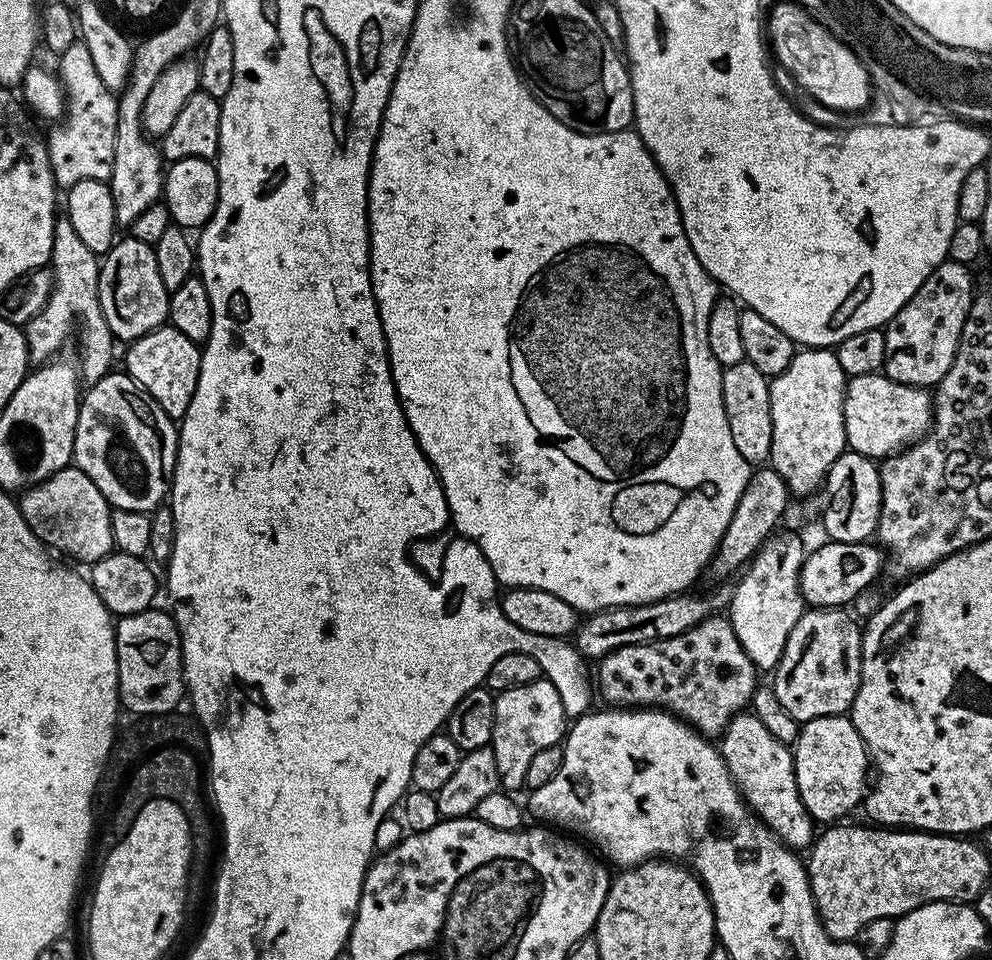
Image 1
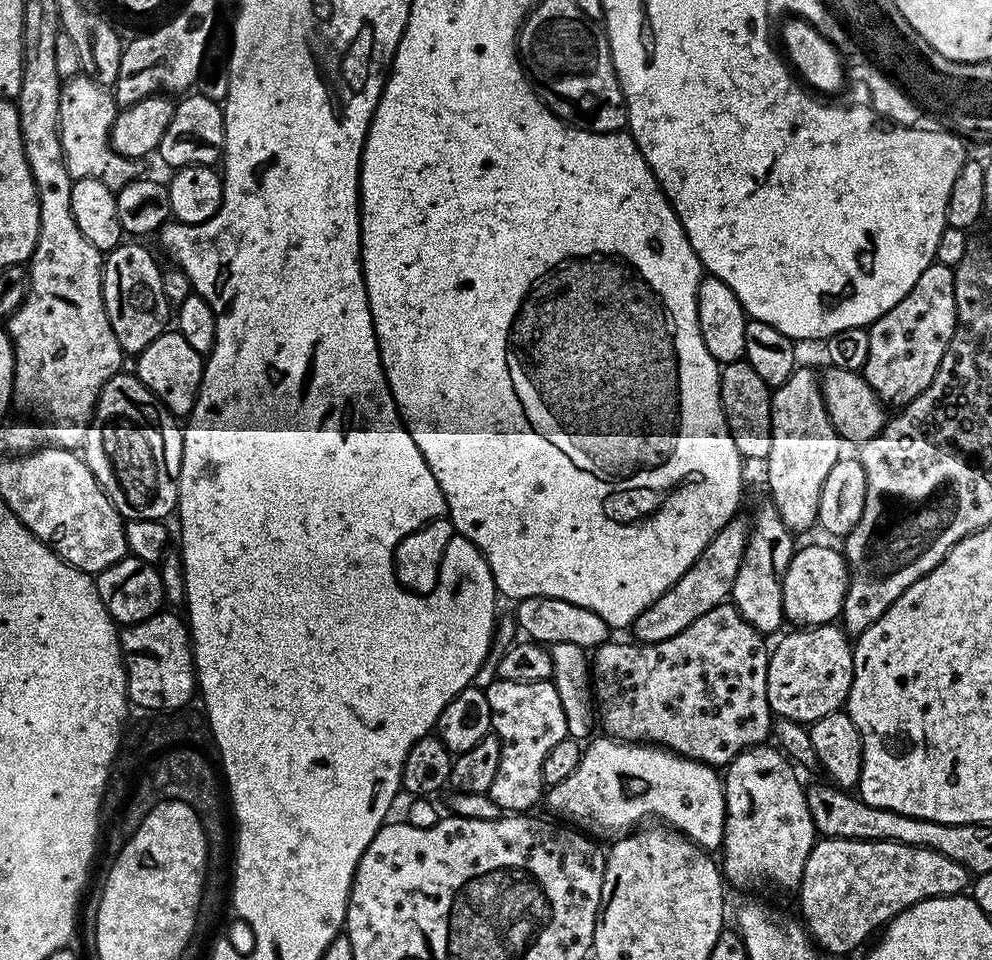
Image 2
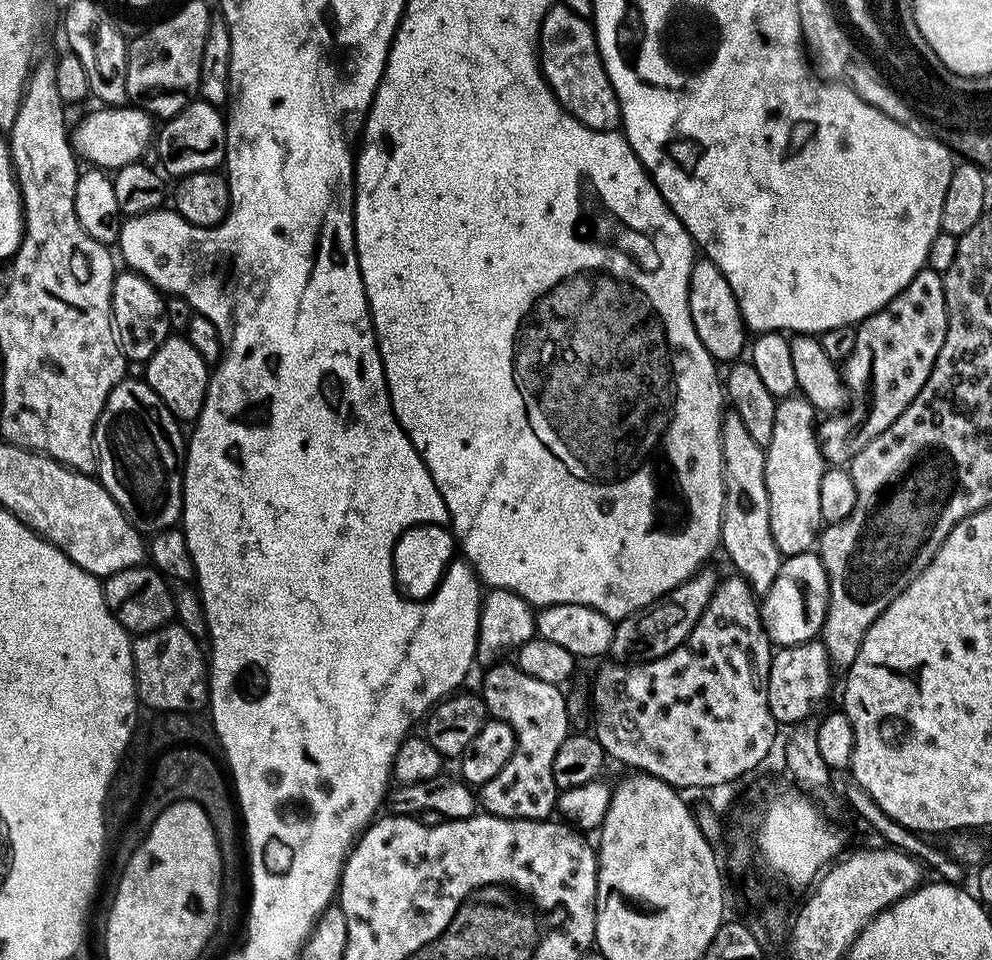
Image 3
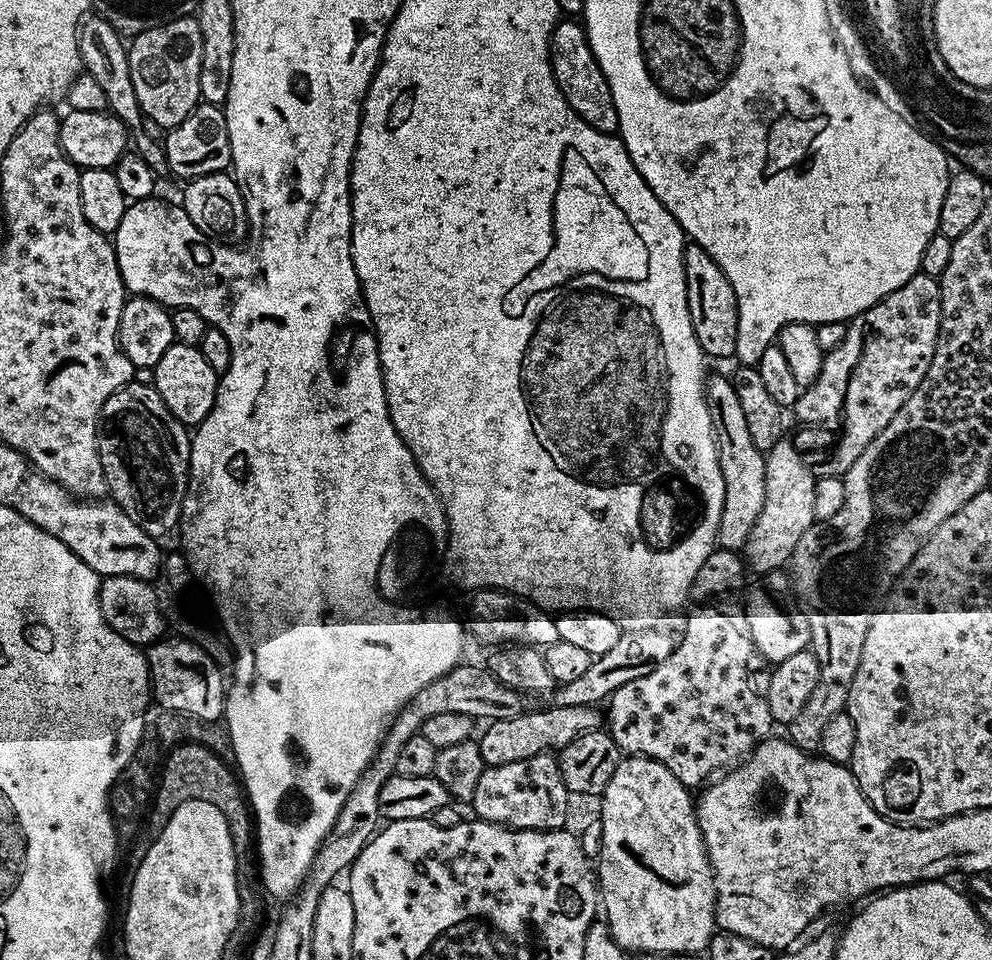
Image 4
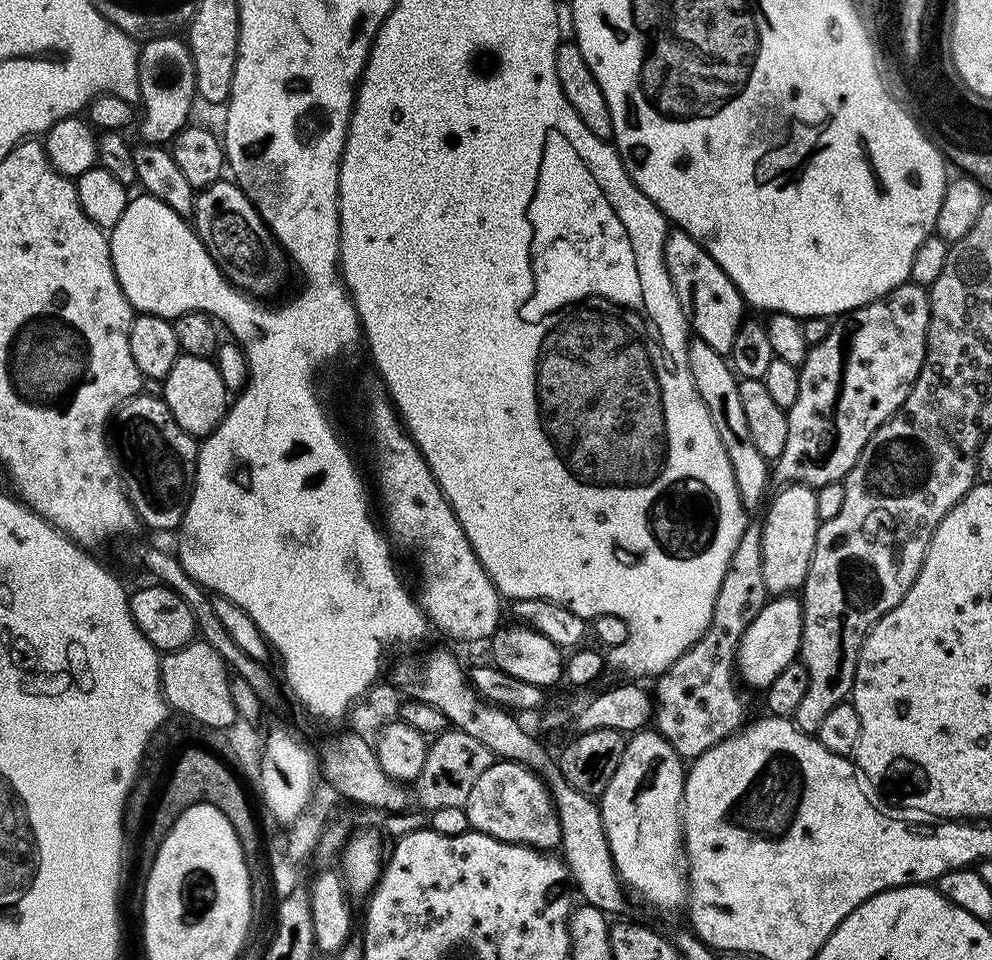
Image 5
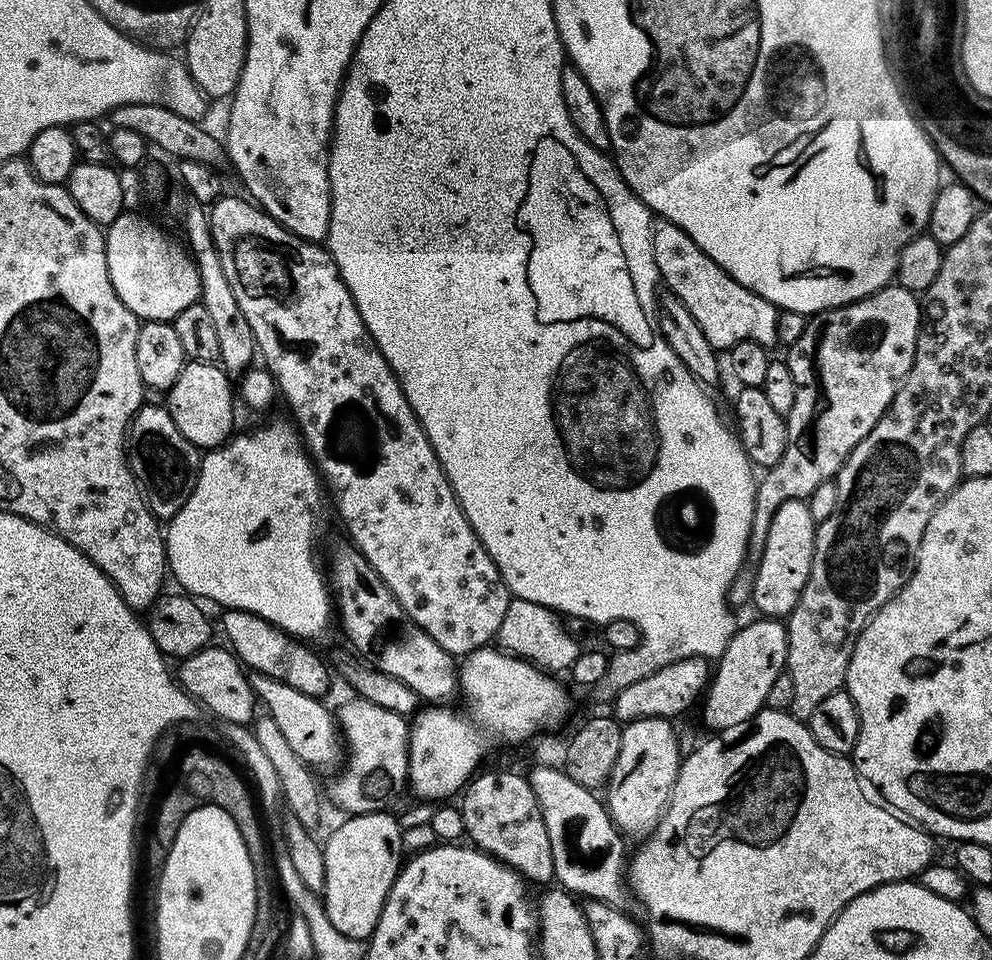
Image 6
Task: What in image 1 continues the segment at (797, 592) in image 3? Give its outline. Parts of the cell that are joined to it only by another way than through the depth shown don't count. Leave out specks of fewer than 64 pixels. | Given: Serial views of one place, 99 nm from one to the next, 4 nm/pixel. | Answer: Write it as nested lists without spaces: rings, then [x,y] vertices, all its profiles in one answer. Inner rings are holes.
[[[837,540],[824,542],[821,548],[813,552],[811,549],[804,558],[800,571],[800,593],[804,603],[813,608],[844,608],[851,605],[857,596],[871,589],[868,587],[872,579],[885,564],[885,553],[875,543],[847,544]]]

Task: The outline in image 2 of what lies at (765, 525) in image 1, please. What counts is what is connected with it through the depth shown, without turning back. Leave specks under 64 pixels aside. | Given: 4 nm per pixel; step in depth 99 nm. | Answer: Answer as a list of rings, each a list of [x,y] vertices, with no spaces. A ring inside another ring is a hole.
[[[735,516],[728,520],[726,526],[716,532],[678,582],[655,600],[651,606],[633,620],[630,628],[639,643],[656,644],[681,633],[691,622],[712,610],[714,606],[725,603],[732,593],[733,582],[741,568],[745,548],[748,545],[750,531],[747,519]]]

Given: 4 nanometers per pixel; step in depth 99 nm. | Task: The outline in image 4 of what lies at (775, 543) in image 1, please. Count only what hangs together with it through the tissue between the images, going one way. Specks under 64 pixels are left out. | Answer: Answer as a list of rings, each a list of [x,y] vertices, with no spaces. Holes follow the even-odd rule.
[[[727,375],[707,377],[704,401],[710,410],[712,428],[716,432],[716,453],[724,479],[724,513],[720,516],[718,536],[728,548],[740,548],[743,544],[745,547],[749,543],[758,514],[762,514],[762,506],[766,502],[765,453],[760,452],[750,439],[750,429],[742,406],[738,403],[738,393]]]

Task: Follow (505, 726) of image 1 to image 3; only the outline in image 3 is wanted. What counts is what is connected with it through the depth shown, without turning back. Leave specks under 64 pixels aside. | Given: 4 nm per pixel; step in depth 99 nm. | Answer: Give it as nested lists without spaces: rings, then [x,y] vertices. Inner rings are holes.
[[[497,662],[483,674],[485,676],[478,688],[479,695],[484,698],[489,717],[506,722],[514,730],[516,752],[510,758],[510,762],[506,762],[506,766],[502,766],[502,770],[498,770],[494,778],[490,778],[490,782],[479,785],[479,807],[489,816],[501,816],[511,820],[549,819],[558,808],[558,789],[554,782],[554,754],[558,754],[558,746],[562,746],[562,742],[570,734],[565,689],[559,684],[530,678],[530,674],[526,674],[512,662]]]

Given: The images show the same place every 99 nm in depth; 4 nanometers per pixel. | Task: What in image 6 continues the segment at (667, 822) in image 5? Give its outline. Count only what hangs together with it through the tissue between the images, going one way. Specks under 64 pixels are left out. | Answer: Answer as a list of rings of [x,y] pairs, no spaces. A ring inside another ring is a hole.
[[[647,716],[641,720],[629,720],[622,727],[622,750],[618,750],[618,762],[614,762],[612,777],[606,785],[606,807],[612,815],[613,824],[629,837],[643,837],[651,833],[672,798],[672,787],[680,773],[682,759],[680,744],[676,741],[676,732],[672,726],[672,720],[664,720],[661,716]]]

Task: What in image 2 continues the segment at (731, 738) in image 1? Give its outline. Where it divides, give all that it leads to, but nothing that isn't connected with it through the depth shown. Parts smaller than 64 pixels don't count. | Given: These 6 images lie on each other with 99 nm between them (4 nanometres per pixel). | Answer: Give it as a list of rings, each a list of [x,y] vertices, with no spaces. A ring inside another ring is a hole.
[[[767,743],[748,748],[723,769],[724,786],[724,843],[722,876],[729,885],[744,888],[747,884],[773,884],[776,888],[799,889],[802,870],[810,850],[816,845],[818,833],[814,818],[810,818],[810,806],[805,785],[800,785],[801,773],[792,760],[779,747],[768,748]]]

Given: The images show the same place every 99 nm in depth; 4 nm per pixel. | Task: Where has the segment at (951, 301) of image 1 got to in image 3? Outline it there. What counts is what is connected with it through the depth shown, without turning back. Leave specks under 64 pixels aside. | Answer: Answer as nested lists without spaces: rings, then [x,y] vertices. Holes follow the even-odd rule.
[[[927,266],[914,274],[912,281],[889,304],[855,325],[854,350],[842,362],[850,403],[835,414],[825,415],[818,424],[820,453],[829,465],[847,465],[866,442],[878,438],[918,398],[918,390],[926,386],[938,350],[946,342],[947,325],[944,277]]]

